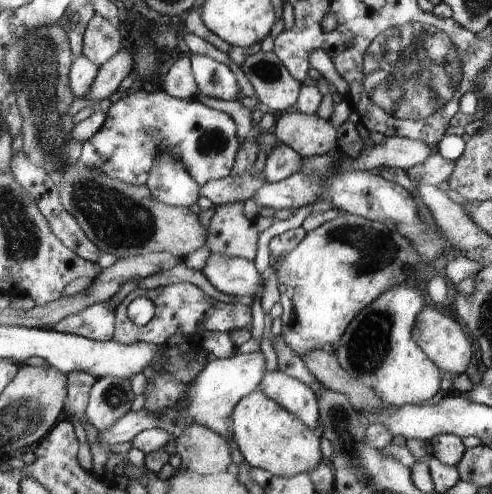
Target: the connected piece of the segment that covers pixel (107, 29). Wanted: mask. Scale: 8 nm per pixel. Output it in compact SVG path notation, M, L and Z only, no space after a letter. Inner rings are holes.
M95 13L95 15L90 19L90 22L88 22L83 34L83 55L85 58L101 67L122 47L122 34L120 34L116 22L111 23L107 18Z

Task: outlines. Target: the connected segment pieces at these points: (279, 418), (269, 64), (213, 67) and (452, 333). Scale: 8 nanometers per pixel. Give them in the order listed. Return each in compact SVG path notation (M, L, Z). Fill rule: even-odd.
M262 391L251 392L238 401L231 414L233 441L248 466L281 477L310 474L323 460L320 436L299 417L282 408Z
M261 50L239 65L248 77L260 104L273 112L286 112L299 97L301 84L273 52Z
M191 55L191 69L200 93L216 100L240 100L234 72L208 55Z
M434 306L424 308L417 316L416 327L413 328L413 339L430 356L434 364L453 376L464 372L472 360L472 344L466 338L460 324L452 320L450 316L442 314L442 311Z

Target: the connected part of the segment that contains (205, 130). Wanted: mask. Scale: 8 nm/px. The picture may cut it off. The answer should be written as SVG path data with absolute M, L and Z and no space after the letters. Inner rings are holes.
M140 88L134 94L111 103L105 112L104 124L91 137L83 142L79 161L112 177L135 187L144 186L149 180L150 171L157 156L165 151L180 161L191 178L200 186L232 174L236 166L240 137L237 123L227 112L208 107L195 98L181 99L170 96L163 88L147 92Z

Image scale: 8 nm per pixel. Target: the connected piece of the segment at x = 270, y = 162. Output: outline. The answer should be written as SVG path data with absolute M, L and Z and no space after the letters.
M281 141L278 142L280 143L277 147L269 152L263 168L268 183L275 183L296 174L303 165L302 155Z

